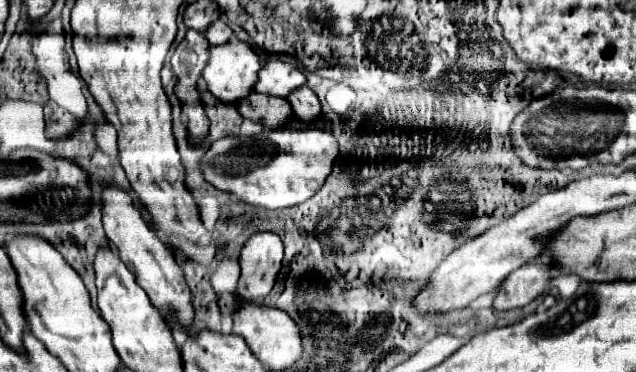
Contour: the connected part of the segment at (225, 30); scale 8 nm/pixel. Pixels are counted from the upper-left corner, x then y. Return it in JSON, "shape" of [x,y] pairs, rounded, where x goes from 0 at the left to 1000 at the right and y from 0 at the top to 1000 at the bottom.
{"shape":[[[341,51],[338,62],[332,62],[332,73],[325,73],[325,83],[322,83],[322,105],[332,121],[357,116],[357,105],[363,105],[363,99],[366,99],[366,83],[347,51]]]}

